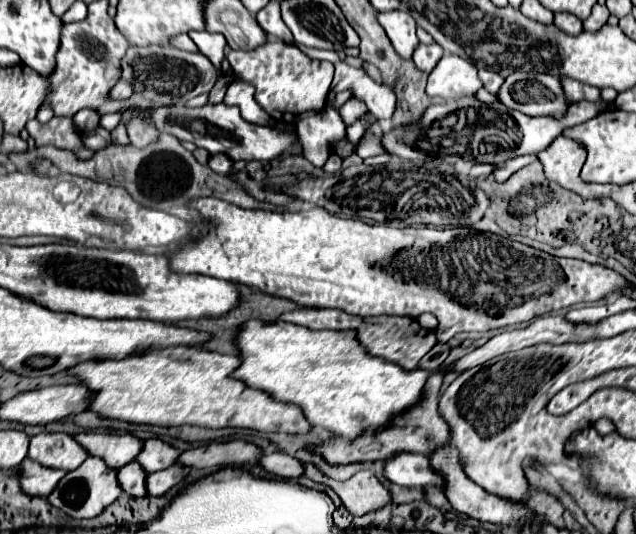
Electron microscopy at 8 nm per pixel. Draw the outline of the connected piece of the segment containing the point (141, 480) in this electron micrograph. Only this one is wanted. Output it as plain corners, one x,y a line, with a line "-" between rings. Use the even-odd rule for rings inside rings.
133,461
129,465
125,465
123,469
119,469
119,483
123,487
125,493
129,493
131,497
143,497
147,495
147,473
143,473
143,469
139,469
139,463

